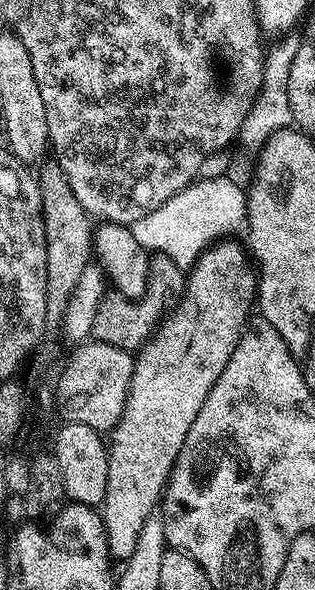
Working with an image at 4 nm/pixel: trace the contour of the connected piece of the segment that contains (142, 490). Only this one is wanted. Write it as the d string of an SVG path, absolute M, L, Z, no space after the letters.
M191 300L187 308L195 312L195 320L191 320L191 324L173 324L167 320L135 356L135 369L125 410L117 426L109 433L109 478L105 486L101 515L103 534L107 537L107 550L112 561L126 562L129 554L133 554L133 546L137 546L137 534L141 534L145 518L149 518L160 507L163 489L185 442L185 434L189 434L193 418L197 418L209 390L213 390L217 378L221 378L221 370L225 370L225 362L229 362L229 354L233 354L240 338L235 334L235 328L227 328L227 324L219 324L219 328L215 328L215 324L207 324L207 316L203 316L203 304L195 304L195 300Z

